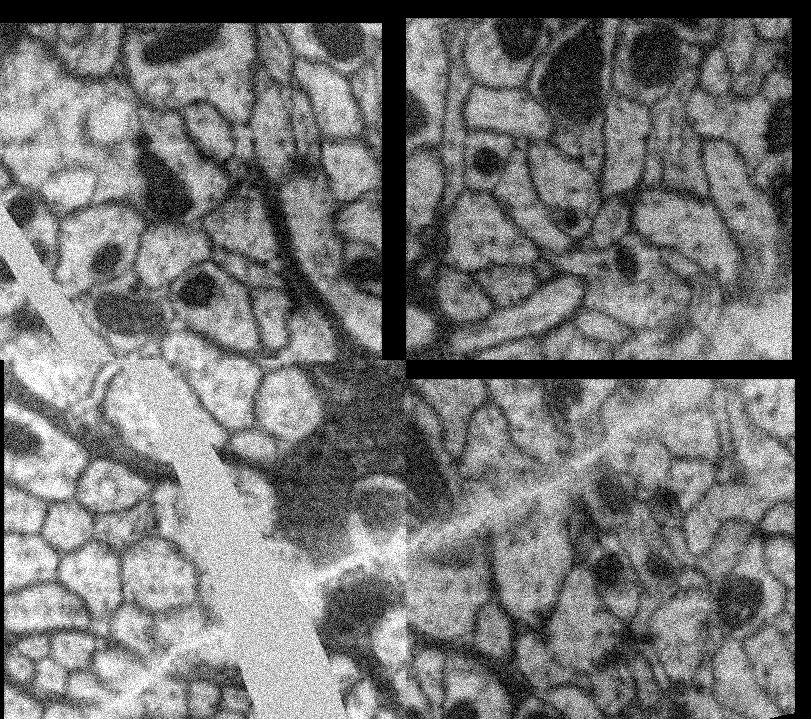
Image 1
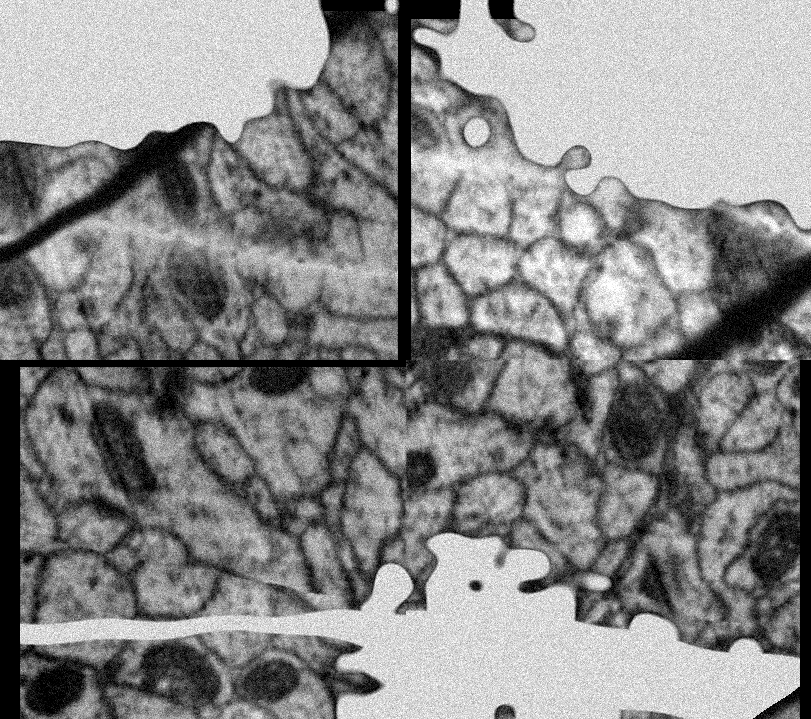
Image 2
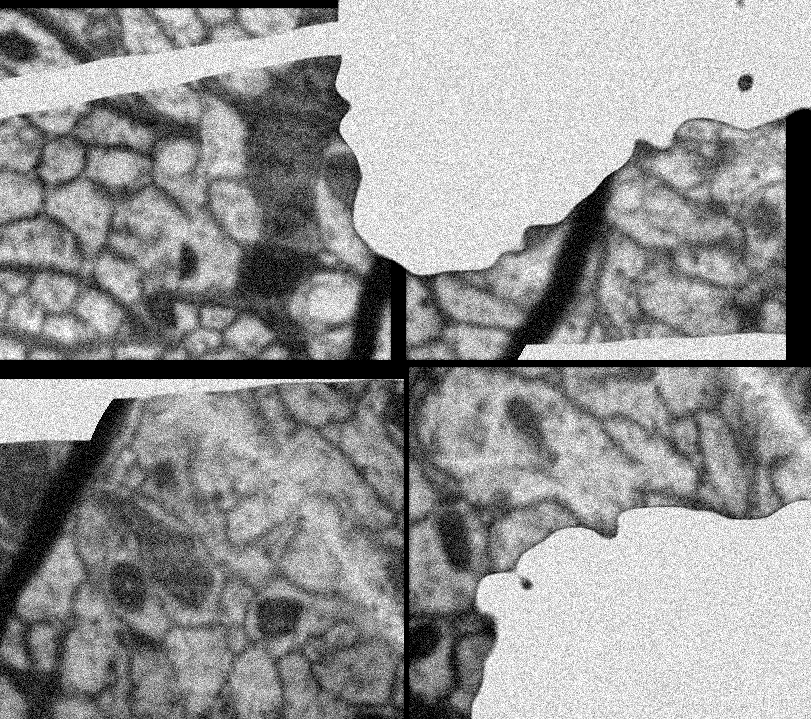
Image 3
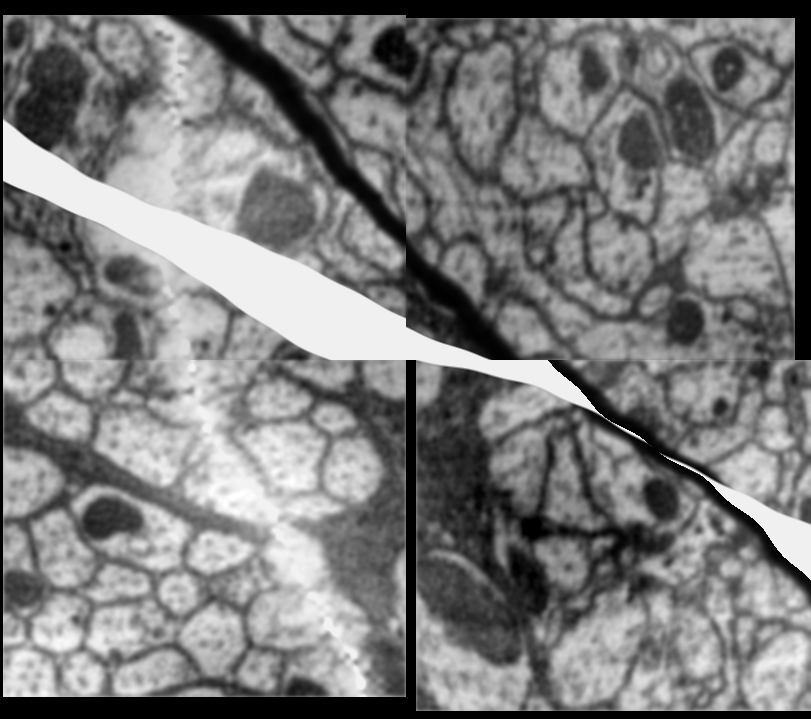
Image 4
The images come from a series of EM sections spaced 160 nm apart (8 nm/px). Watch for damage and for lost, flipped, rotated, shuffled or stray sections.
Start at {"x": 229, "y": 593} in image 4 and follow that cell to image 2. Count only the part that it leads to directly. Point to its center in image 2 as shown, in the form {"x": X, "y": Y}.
{"x": 580, "y": 226}

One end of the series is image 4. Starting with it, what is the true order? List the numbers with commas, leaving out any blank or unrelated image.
4, 1, 3, 2

